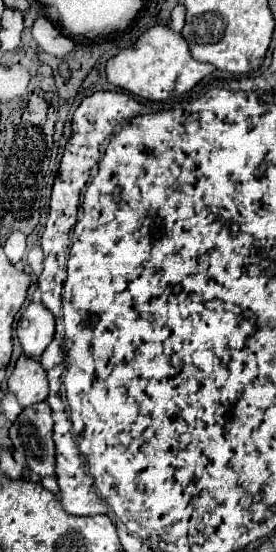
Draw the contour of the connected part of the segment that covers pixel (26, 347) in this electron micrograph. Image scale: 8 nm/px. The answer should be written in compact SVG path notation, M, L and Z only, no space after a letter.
M29 303L17 323L17 337L23 355L37 359L43 355L55 335L55 317L41 303Z

